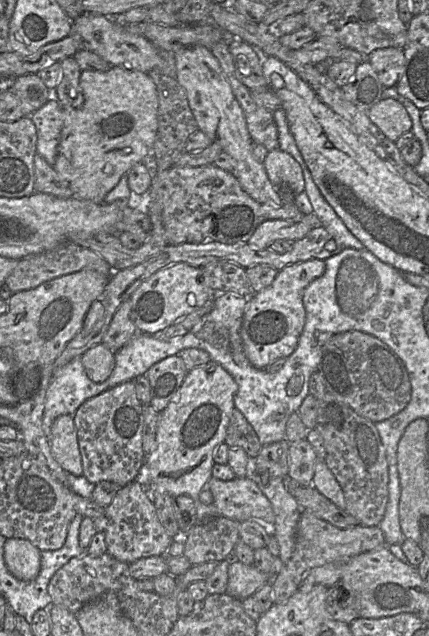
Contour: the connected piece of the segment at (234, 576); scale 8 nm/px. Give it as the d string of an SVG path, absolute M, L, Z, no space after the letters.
M234 556L230 557L225 593L242 601L253 596L266 583L271 583L268 574L261 572L254 565L239 562Z

